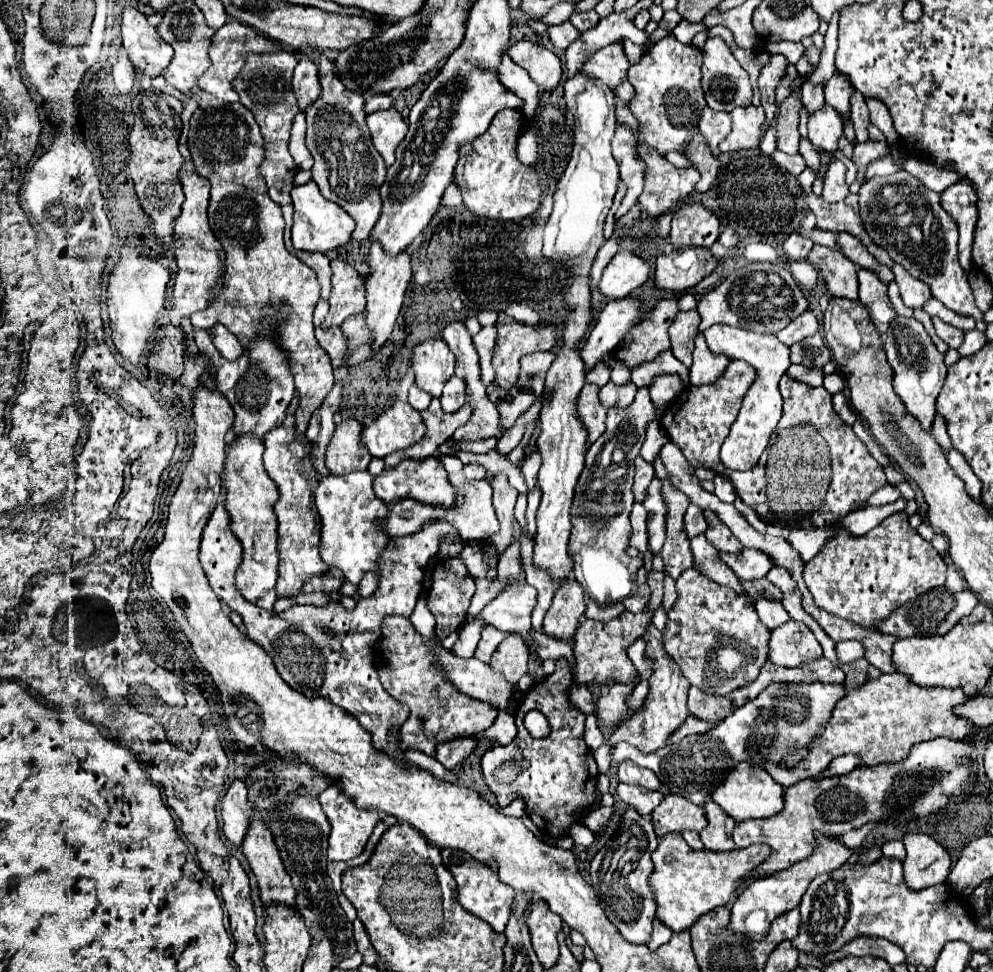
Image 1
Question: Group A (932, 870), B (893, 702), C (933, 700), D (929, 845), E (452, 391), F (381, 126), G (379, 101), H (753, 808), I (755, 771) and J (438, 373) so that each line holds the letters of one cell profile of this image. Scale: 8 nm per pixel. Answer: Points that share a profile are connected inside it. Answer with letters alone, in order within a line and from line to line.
A D
B C
E
F
G
H I
J

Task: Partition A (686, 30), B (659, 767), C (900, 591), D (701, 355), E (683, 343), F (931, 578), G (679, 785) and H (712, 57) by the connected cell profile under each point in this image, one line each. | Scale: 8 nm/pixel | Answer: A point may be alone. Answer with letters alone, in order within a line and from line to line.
A
B G
C F
D
E
H

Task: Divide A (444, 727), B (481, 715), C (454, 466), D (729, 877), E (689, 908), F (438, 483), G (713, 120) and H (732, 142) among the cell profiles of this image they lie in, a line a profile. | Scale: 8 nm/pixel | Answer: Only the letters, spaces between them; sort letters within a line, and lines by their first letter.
A B
C
D E
F
G
H

